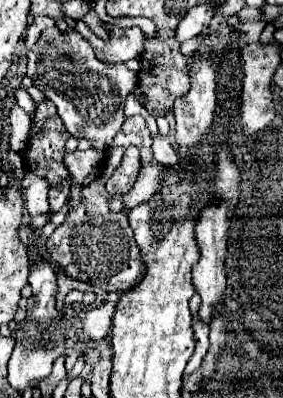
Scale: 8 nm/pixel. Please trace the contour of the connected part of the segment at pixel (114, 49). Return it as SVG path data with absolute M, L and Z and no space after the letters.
M110 23L108 41L94 53L102 63L126 63L140 57L142 43L144 33L140 27L116 27L114 23Z

